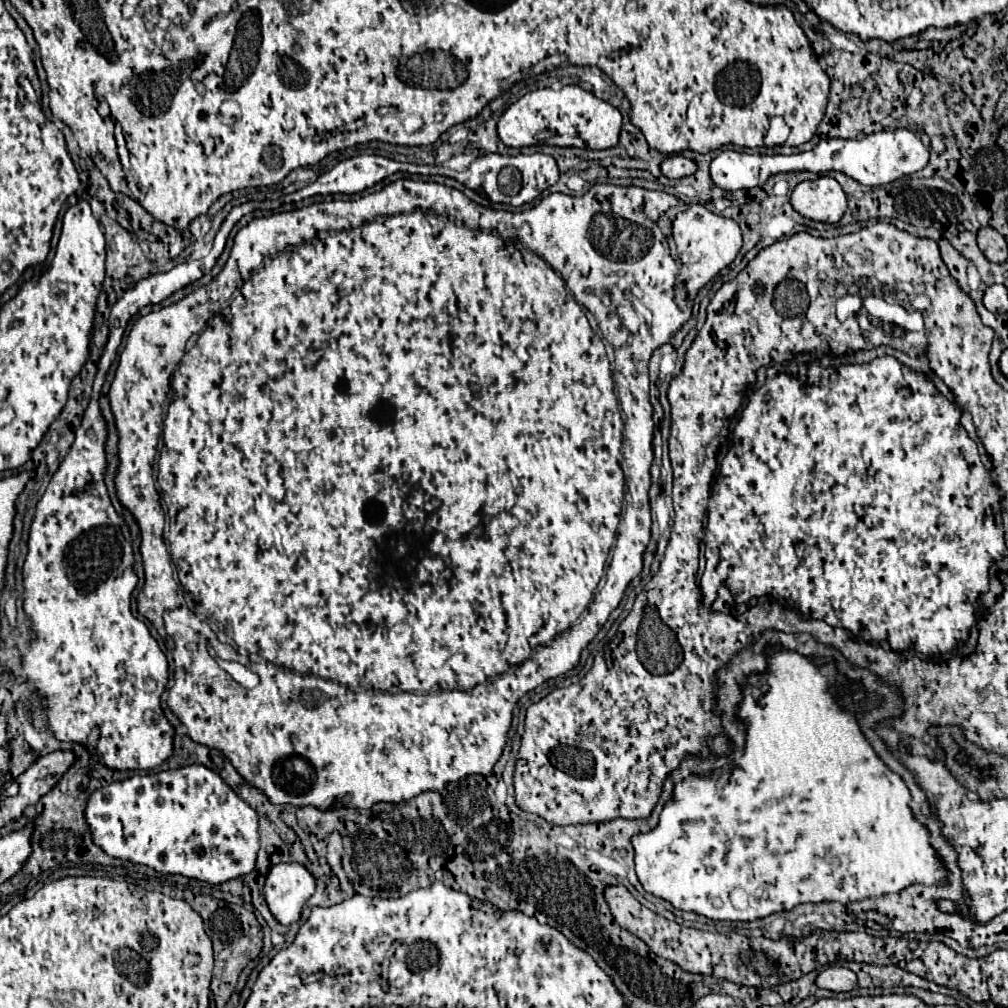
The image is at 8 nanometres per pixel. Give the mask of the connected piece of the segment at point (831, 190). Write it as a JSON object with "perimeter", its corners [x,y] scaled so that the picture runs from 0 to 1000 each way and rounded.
{"perimeter":[[[813,176],[793,182],[785,191],[785,203],[801,217],[830,221],[840,207],[840,195],[826,176]]]}

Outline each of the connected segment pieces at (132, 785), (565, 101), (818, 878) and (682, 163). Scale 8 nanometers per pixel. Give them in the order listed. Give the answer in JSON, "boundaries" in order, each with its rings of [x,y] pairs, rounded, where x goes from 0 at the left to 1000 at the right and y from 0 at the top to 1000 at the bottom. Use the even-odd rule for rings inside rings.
{"boundaries":[[[[186,759],[150,769],[134,769],[124,775],[114,775],[106,781],[100,781],[88,789],[84,814],[88,818],[92,836],[106,848],[146,858],[158,866],[176,866],[205,876],[223,876],[249,866],[257,844],[253,803],[237,793],[213,765],[201,759]],[[221,789],[225,789],[223,797],[219,797]]],[[[563,84],[555,90],[551,88],[531,88],[519,94],[515,100],[507,102],[495,122],[493,134],[503,146],[523,146],[539,142],[555,146],[586,146],[604,148],[614,142],[616,132],[616,112],[608,104],[592,98],[588,92],[576,88],[574,84]]],[[[767,642],[763,646],[763,664],[761,674],[765,678],[765,688],[759,688],[759,691],[749,693],[745,689],[745,684],[739,684],[739,693],[733,699],[733,711],[741,719],[741,739],[739,747],[733,753],[733,761],[727,761],[721,771],[713,771],[715,765],[709,765],[709,771],[695,771],[688,769],[678,773],[668,787],[668,795],[660,799],[654,811],[654,818],[644,824],[628,830],[630,840],[630,862],[632,870],[638,876],[638,882],[650,890],[656,890],[668,900],[676,904],[688,904],[693,908],[699,908],[703,912],[713,914],[749,914],[755,910],[761,910],[771,904],[785,904],[793,896],[813,896],[813,894],[832,894],[840,898],[842,894],[858,892],[858,890],[874,890],[878,886],[894,884],[900,878],[916,876],[926,878],[928,874],[938,874],[938,860],[934,858],[934,852],[928,848],[926,840],[922,838],[922,824],[906,811],[902,803],[902,783],[898,781],[896,773],[882,765],[878,757],[868,749],[866,741],[858,733],[858,729],[852,725],[850,713],[842,707],[832,703],[830,695],[822,688],[822,682],[828,678],[838,678],[838,674],[830,668],[828,658],[811,662],[805,654],[779,646],[777,642]],[[733,882],[733,898],[725,894],[725,884]]],[[[664,154],[658,162],[656,162],[656,172],[664,178],[676,178],[676,176],[684,176],[691,170],[691,164],[678,156],[678,154]]]]}

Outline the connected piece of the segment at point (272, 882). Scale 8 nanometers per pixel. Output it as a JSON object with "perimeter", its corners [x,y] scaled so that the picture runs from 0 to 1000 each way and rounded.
{"perimeter":[[[277,856],[269,860],[261,888],[267,904],[279,918],[289,918],[299,910],[301,898],[313,884],[313,870],[297,856]]]}

